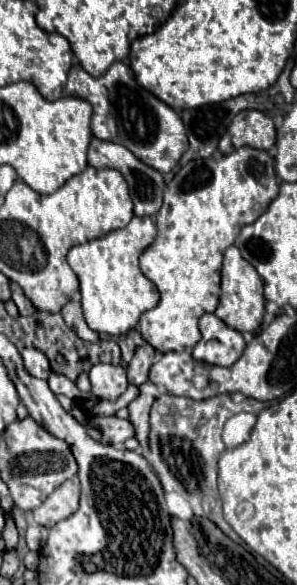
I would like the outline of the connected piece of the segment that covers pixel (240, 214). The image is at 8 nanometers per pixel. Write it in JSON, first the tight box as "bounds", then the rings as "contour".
{"bounds":[138,148,278,354],"contour":[[[240,148],[220,160],[206,158],[206,160],[192,160],[180,168],[180,172],[172,178],[172,182],[164,190],[164,204],[156,214],[158,236],[156,240],[144,250],[140,256],[140,270],[142,274],[152,280],[160,292],[160,302],[156,308],[144,312],[140,316],[138,328],[142,338],[160,354],[166,352],[180,352],[192,350],[194,344],[202,338],[198,330],[198,318],[208,312],[216,310],[218,296],[220,296],[220,266],[224,250],[234,242],[236,234],[242,226],[252,224],[268,206],[272,198],[278,194],[278,182],[274,180],[274,160],[270,152],[256,150],[256,148]]]}

